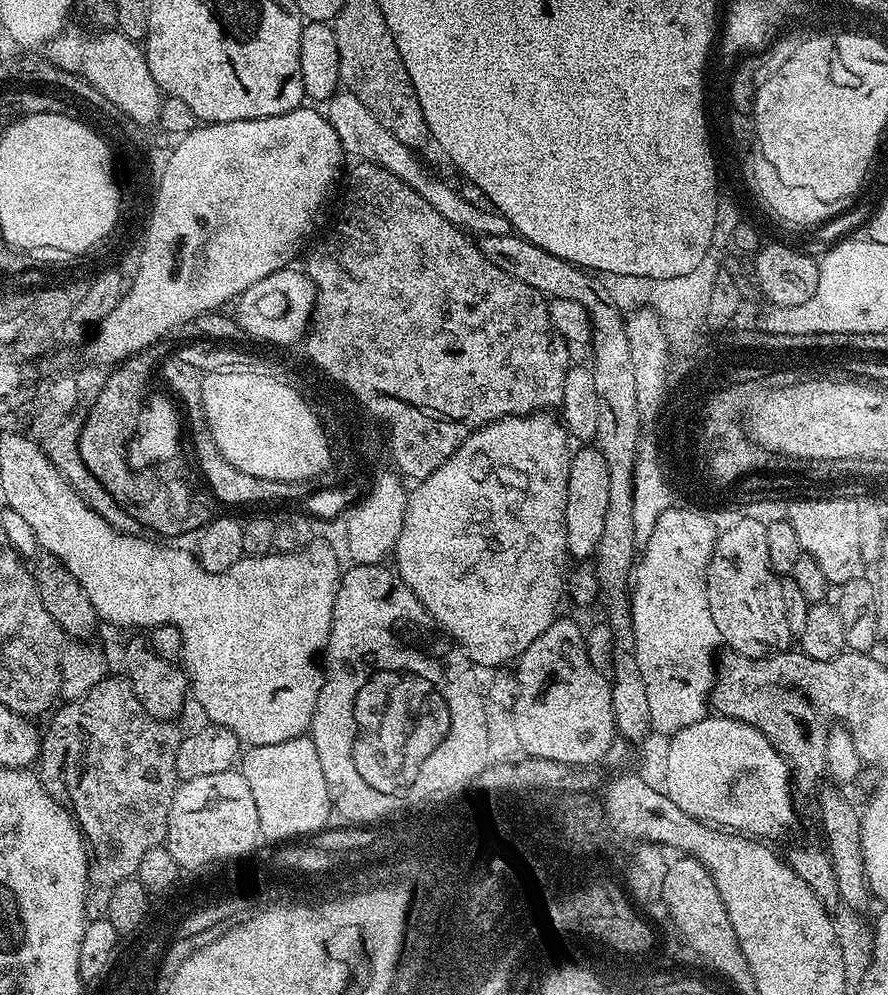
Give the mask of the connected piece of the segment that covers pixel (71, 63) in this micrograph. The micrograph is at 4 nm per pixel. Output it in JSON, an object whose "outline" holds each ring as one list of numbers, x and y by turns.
{"outline":[[71,26,55,36,49,43,48,60,62,71,83,77,94,89,105,92,105,95,110,96,116,104,120,104,121,108,131,113,142,126,147,126,152,121,152,116,160,116,156,88,152,85,150,66,144,57,143,47,137,41,123,36,119,30,91,32,80,28]]}

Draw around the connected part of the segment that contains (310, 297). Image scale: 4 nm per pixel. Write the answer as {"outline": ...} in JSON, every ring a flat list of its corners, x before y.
{"outline":[[289,266,254,282,235,301,234,316,242,321,239,331,256,340,265,340,271,346,275,341,285,341,289,346,295,340,303,341,312,322,312,311,316,308,316,287,307,271]]}

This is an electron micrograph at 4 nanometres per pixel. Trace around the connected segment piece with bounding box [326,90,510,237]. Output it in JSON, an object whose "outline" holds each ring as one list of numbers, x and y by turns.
{"outline":[[337,91,336,95,326,102,326,115,334,134,338,134,338,142,353,161,390,170,390,174,402,178,406,186,422,194,422,198,426,198,426,202,430,202,430,206,434,206,434,210,438,210,438,214,442,214,442,218,446,218,446,222,450,222,455,228,463,228,465,232,477,237,509,235,510,225,505,216,495,210,487,212,478,210,478,206,470,206,470,202,466,202,466,198,460,195,455,187,451,188,444,181,430,176,424,169,423,162,416,157,419,155,413,149,402,146,402,142,398,142,398,138,394,138,390,130,385,130,378,118,374,118,374,114,370,114,370,110,366,110,366,106,362,106,362,102,358,102,352,92]]}

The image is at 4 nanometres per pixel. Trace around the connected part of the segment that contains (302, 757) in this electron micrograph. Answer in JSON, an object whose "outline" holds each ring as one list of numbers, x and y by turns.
{"outline":[[305,734,286,742,274,742,270,746,249,747,242,756,242,771,246,786,250,786,250,794,254,794,254,806,258,806,259,820,264,828,268,828,268,832,272,832,272,836,284,836,292,842,297,839,296,836,308,836,327,826,328,815,331,817,334,809,322,766,318,763,318,750,314,750,311,735]]}

